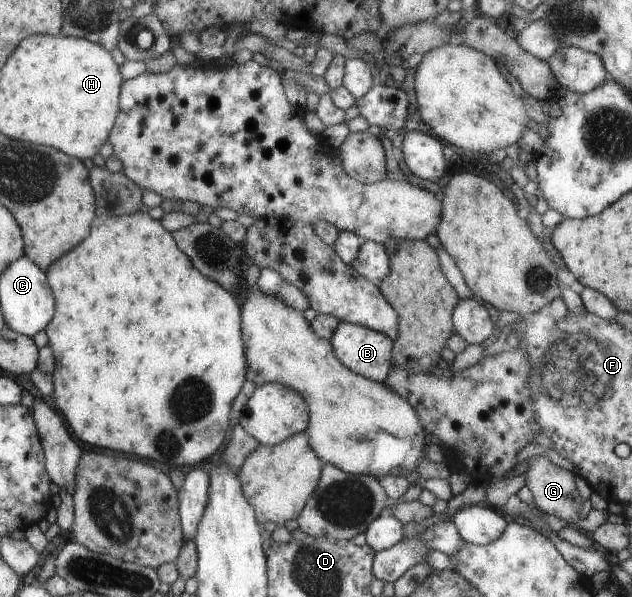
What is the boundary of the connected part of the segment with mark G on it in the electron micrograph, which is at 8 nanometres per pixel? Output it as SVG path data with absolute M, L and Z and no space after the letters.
M541 455L527 459L523 472L525 485L531 495L533 504L541 512L561 518L567 525L578 519L581 497L574 485L574 474L554 465Z

